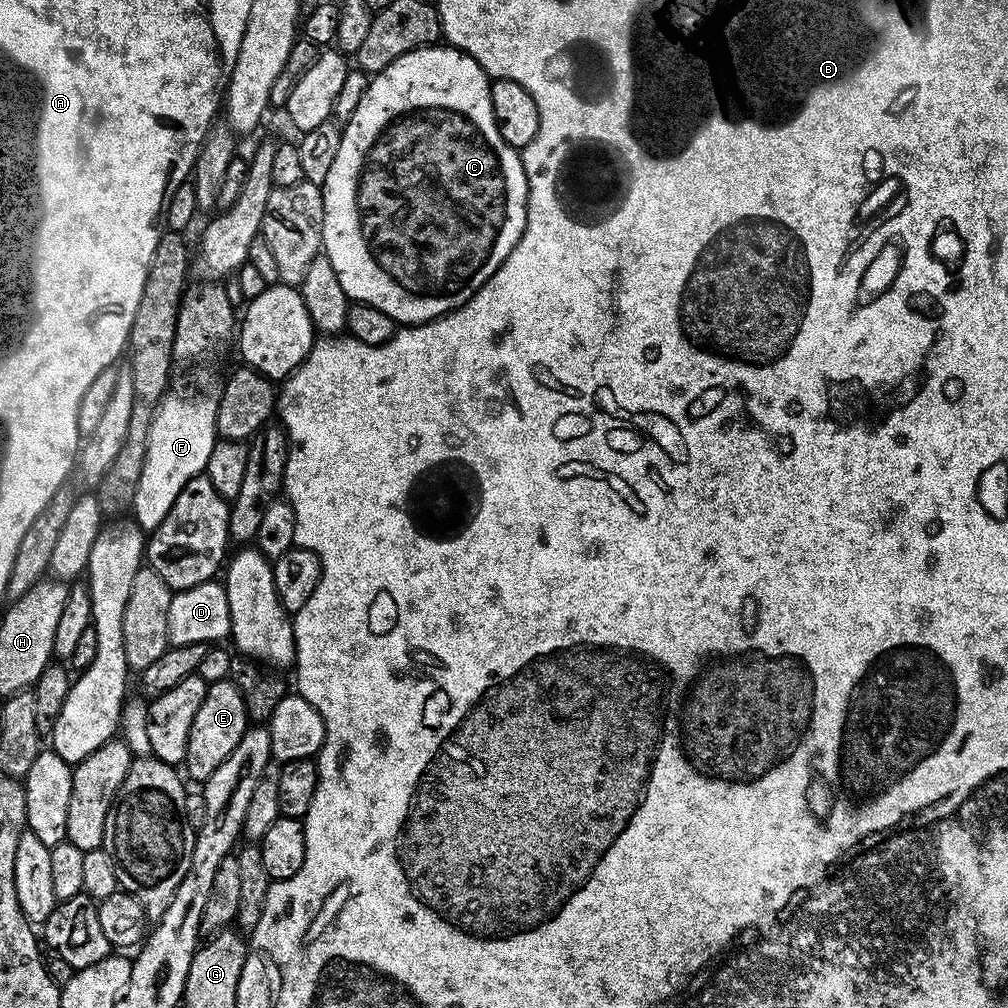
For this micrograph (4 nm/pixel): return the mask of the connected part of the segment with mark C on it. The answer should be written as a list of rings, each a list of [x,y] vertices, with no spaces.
[[[440,47],[415,48],[412,52],[402,54],[402,58],[390,62],[390,66],[369,79],[368,88],[362,94],[362,102],[358,102],[358,110],[354,110],[354,114],[343,125],[334,166],[330,166],[330,174],[326,174],[326,182],[322,185],[322,252],[330,258],[330,266],[334,266],[338,282],[342,282],[342,290],[346,290],[349,301],[374,306],[374,310],[390,314],[390,318],[394,318],[400,326],[425,324],[427,320],[436,320],[464,305],[500,269],[502,262],[506,262],[510,250],[514,250],[522,238],[528,213],[526,170],[520,161],[520,152],[511,148],[502,134],[498,134],[494,106],[490,102],[492,86],[488,73],[459,48]]]

